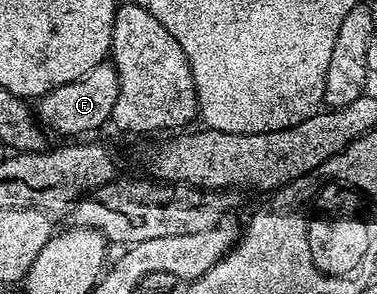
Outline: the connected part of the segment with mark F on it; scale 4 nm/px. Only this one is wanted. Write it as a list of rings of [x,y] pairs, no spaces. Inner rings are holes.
[[[106,61],[83,73],[83,77],[67,81],[67,85],[59,85],[59,89],[41,96],[35,111],[50,132],[69,135],[65,137],[85,137],[88,131],[97,131],[112,120],[115,101],[119,101],[119,75],[112,62]]]

